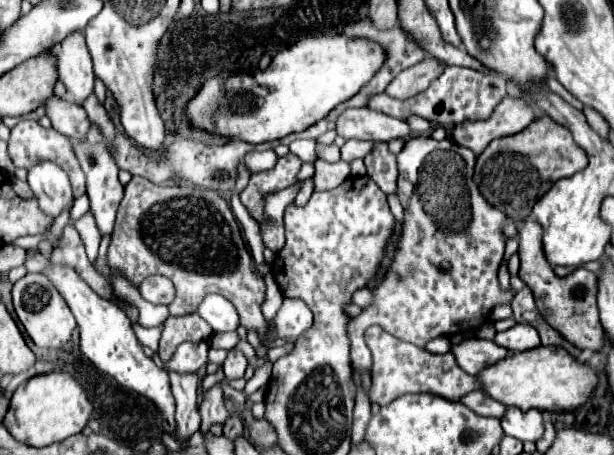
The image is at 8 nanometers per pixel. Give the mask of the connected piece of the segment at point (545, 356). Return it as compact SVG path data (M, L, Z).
M536 347L530 351L508 355L492 367L484 367L476 377L484 383L484 395L504 403L506 407L520 409L538 409L538 411L570 411L580 407L592 393L598 383L596 371L588 365L576 363L562 347Z

